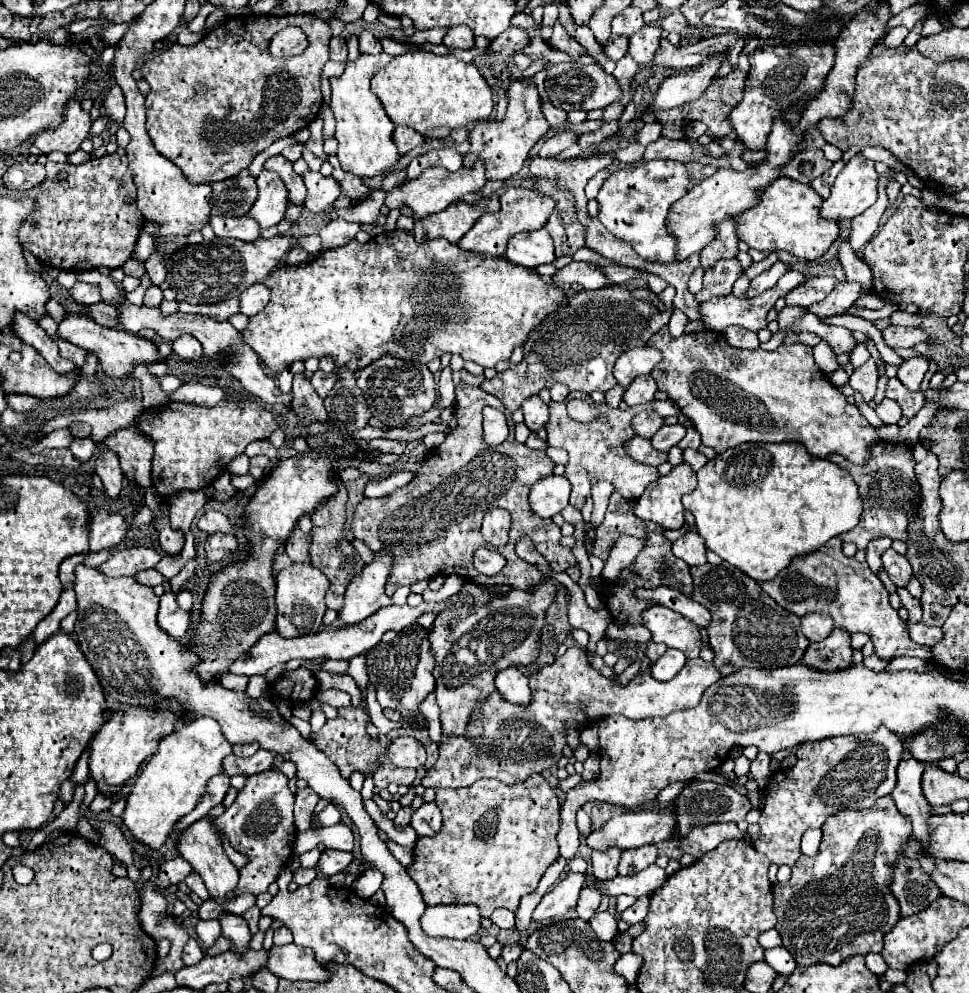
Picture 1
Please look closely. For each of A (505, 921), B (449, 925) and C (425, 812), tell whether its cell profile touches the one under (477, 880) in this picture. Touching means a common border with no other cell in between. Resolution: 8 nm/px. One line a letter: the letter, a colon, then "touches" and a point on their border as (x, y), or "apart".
A: touches (500, 907)
B: touches (460, 904)
C: touches (441, 824)

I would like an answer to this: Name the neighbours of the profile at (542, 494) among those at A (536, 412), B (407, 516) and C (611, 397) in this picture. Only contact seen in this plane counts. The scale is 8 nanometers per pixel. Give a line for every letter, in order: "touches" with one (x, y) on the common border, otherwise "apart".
A: apart
B: touches (529, 502)
C: apart

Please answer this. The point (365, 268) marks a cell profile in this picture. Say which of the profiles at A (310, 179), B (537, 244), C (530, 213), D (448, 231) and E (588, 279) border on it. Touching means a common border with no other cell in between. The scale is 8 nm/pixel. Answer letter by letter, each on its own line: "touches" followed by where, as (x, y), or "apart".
A: apart
B: touches (518, 263)
C: touches (479, 252)
D: touches (433, 238)
E: touches (557, 283)

